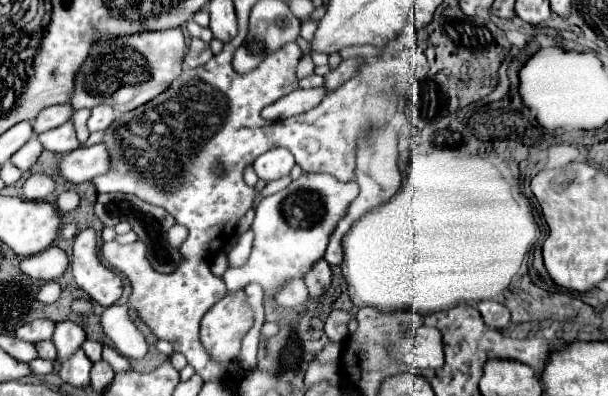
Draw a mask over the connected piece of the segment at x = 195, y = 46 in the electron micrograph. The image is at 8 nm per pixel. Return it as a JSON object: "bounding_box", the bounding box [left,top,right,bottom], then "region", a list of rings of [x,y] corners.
{"bounding_box":[185,38,213,68],"region":[[[193,38],[189,44],[189,50],[185,54],[185,62],[189,68],[197,68],[197,66],[203,66],[211,56],[213,56],[213,52],[211,52],[209,44],[205,44],[199,38]]]}

